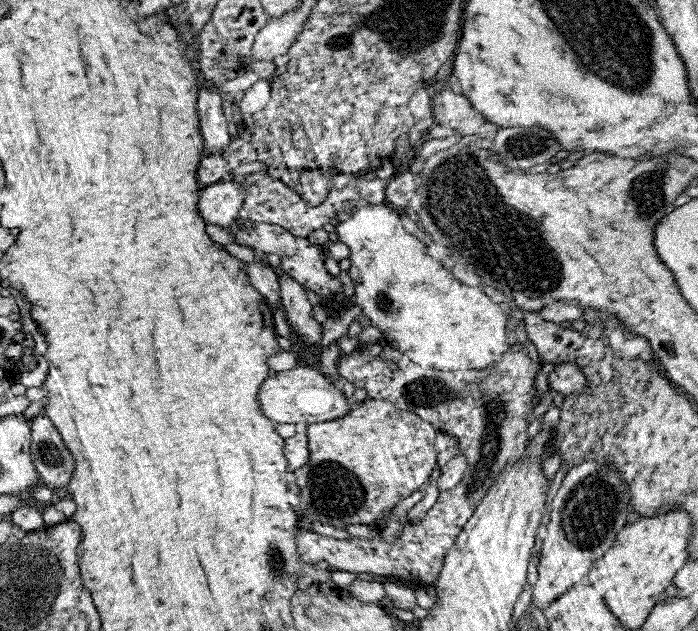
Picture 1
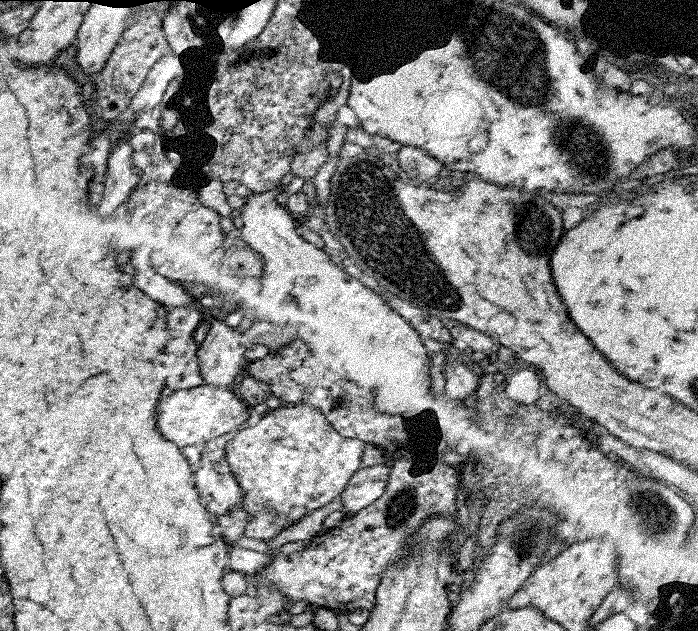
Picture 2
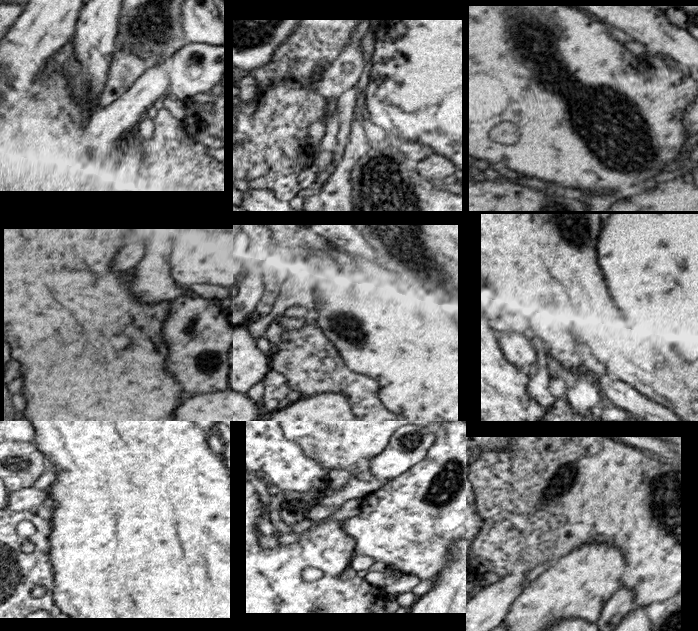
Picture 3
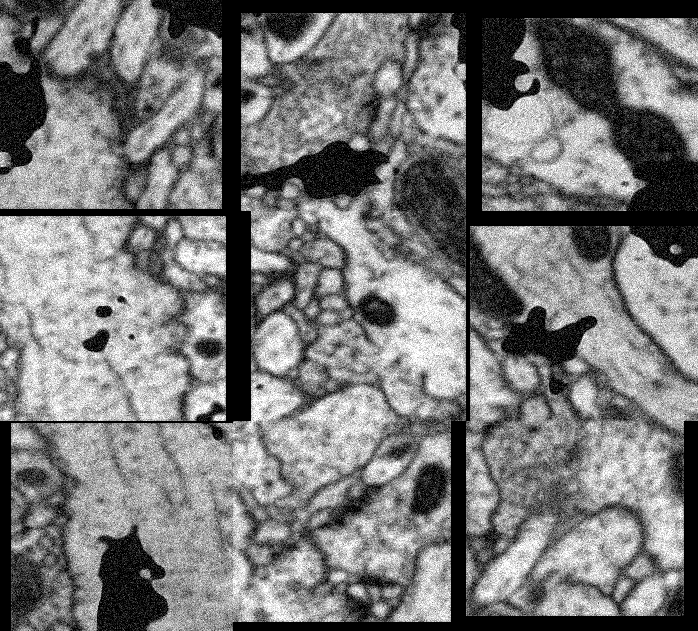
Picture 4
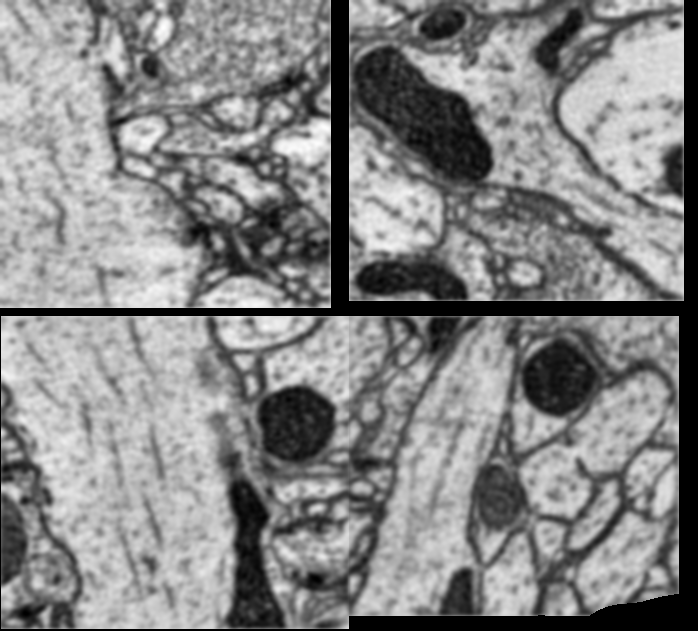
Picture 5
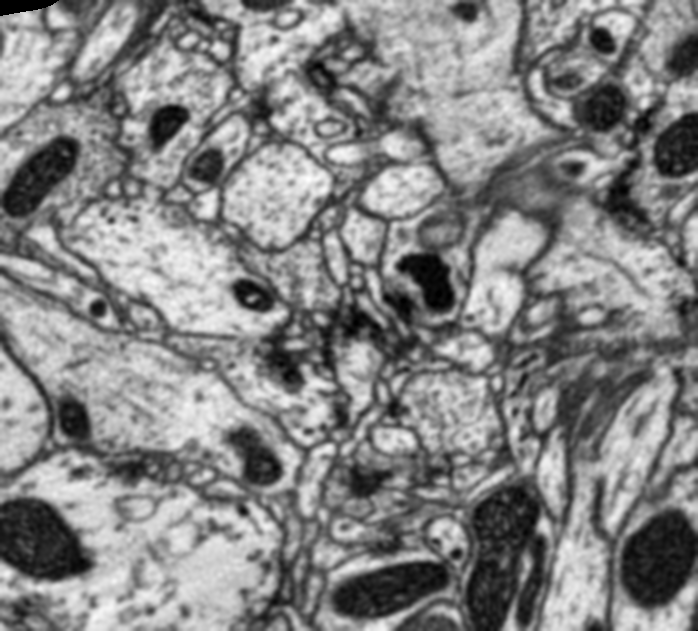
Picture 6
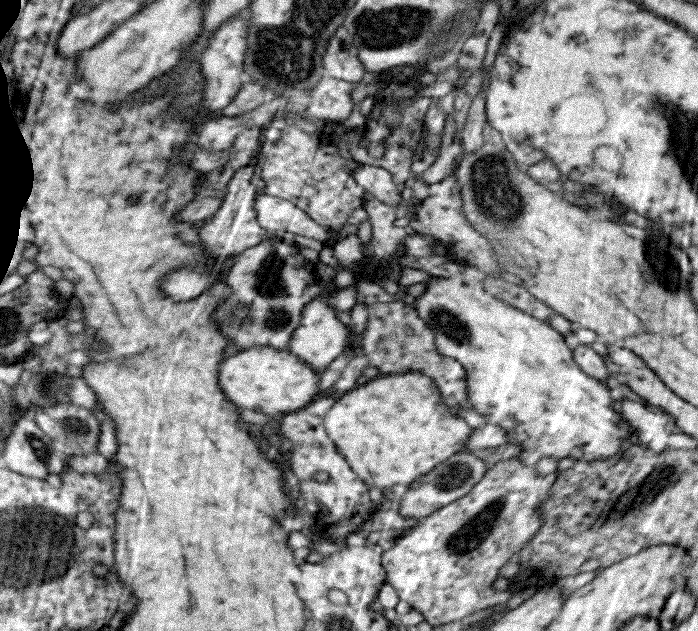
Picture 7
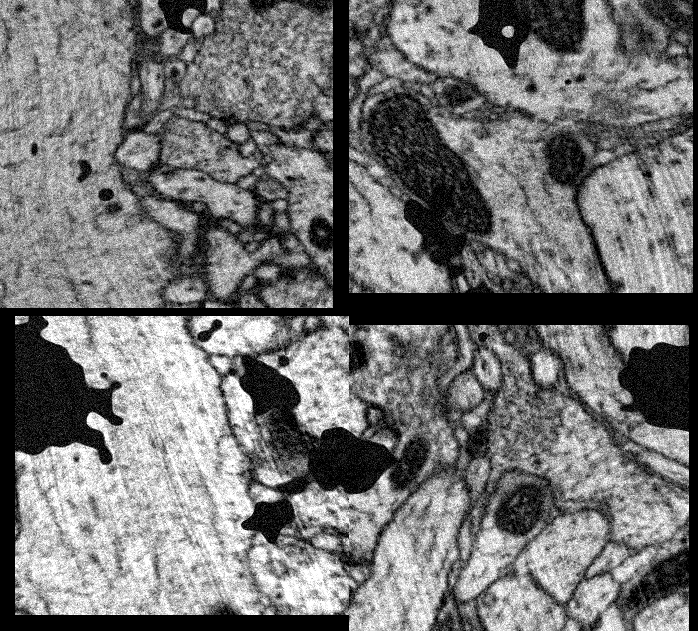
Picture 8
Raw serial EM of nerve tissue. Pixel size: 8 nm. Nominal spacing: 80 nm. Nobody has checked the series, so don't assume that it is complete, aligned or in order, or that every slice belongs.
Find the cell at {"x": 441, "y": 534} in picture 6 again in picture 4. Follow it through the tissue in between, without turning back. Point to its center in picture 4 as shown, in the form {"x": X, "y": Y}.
{"x": 246, "y": 46}

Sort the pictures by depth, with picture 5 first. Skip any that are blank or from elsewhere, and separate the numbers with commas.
5, 1, 8, 2, 4, 3, 7, 6

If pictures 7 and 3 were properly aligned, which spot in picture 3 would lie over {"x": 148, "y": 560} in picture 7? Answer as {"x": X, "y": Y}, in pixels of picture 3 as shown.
{"x": 87, "y": 577}

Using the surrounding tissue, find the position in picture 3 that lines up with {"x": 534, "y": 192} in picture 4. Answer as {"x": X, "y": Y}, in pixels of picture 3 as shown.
{"x": 491, "y": 172}

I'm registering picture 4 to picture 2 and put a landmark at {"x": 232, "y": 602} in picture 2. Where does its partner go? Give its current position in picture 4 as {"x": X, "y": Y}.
{"x": 265, "y": 577}

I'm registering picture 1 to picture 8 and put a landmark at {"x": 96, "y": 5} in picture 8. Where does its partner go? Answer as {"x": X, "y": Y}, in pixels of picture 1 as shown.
{"x": 148, "y": 69}

